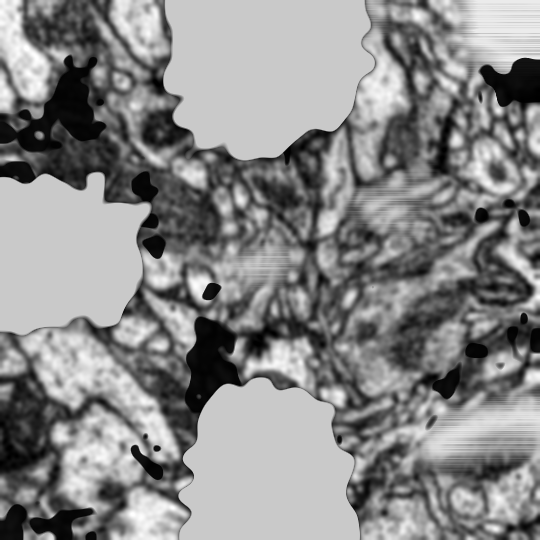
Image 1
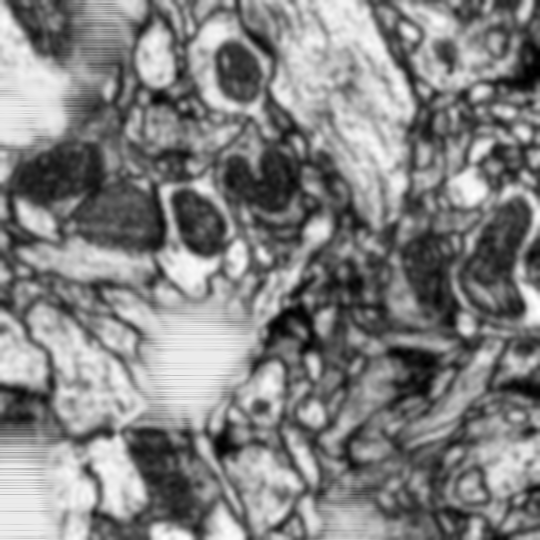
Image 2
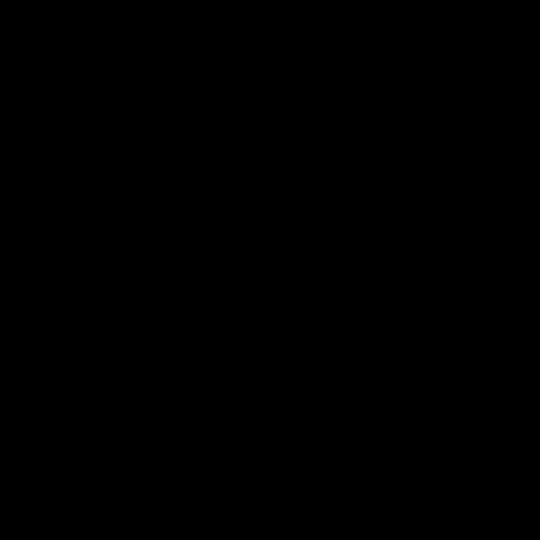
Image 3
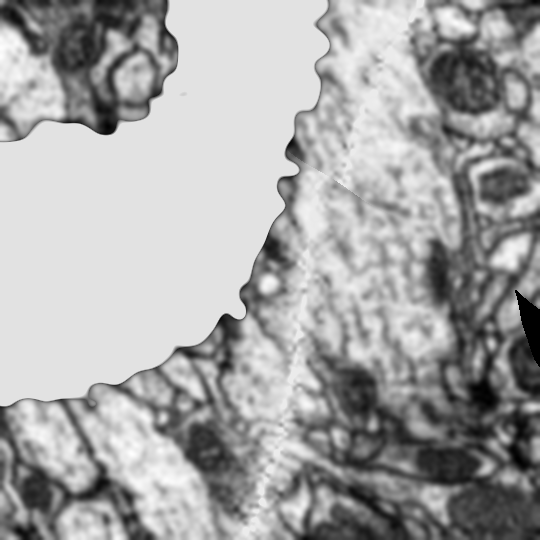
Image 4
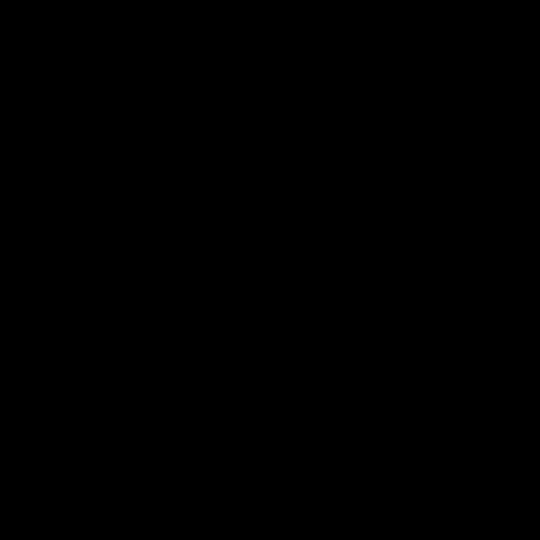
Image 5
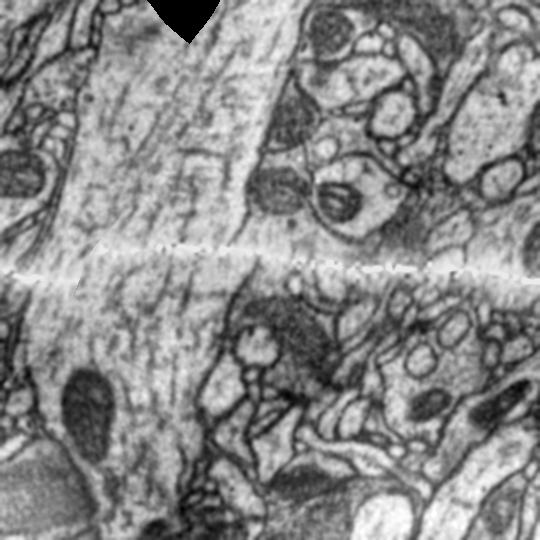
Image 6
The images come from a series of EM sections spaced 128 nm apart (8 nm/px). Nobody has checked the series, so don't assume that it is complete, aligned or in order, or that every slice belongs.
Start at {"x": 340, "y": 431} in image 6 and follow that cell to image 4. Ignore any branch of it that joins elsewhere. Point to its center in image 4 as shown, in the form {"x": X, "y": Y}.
{"x": 173, "y": 363}

